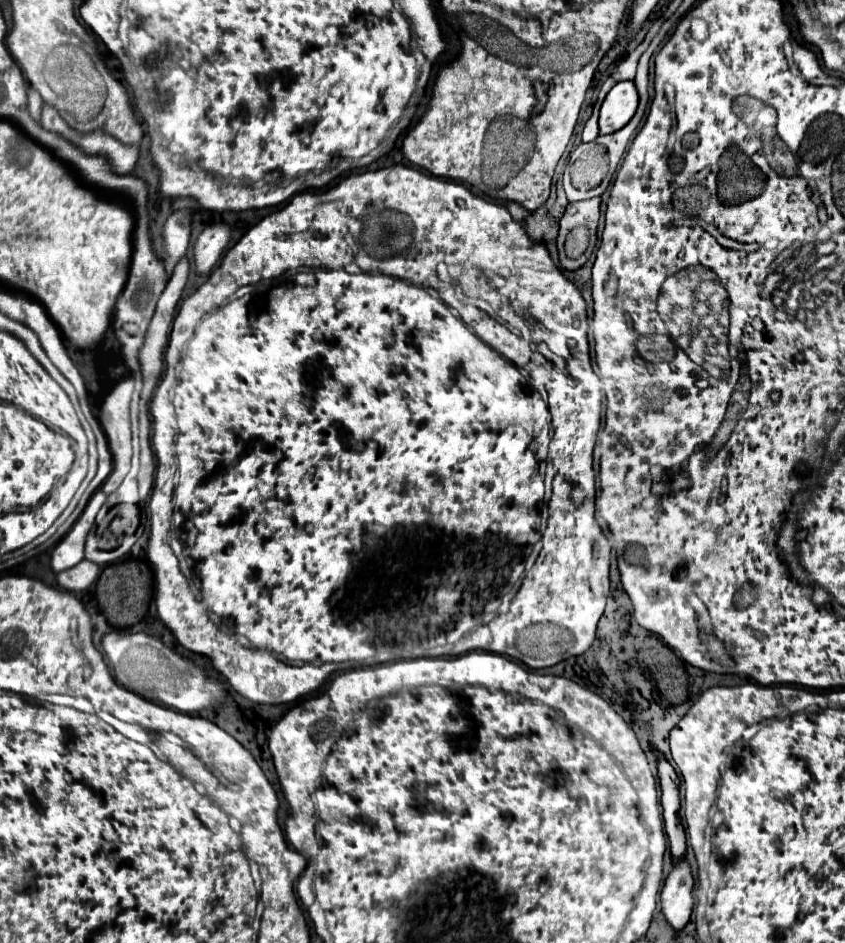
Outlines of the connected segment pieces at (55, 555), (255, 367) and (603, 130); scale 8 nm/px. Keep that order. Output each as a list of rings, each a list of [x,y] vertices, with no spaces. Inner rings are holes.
[[[83,511],[81,517],[75,521],[71,531],[59,541],[59,545],[51,553],[51,571],[61,573],[65,569],[75,567],[79,561],[83,561],[83,547],[85,547],[85,537],[89,529],[93,527],[97,511]]]
[[[395,165],[395,167],[391,167],[391,175],[389,175],[389,177],[391,177],[391,181],[385,181],[385,169],[379,169],[379,171],[367,171],[367,173],[361,173],[361,174],[349,174],[349,175],[347,175],[347,176],[346,176],[346,177],[345,177],[345,181],[341,181],[341,183],[339,183],[339,185],[337,185],[337,187],[336,187],[336,186],[334,186],[334,187],[331,187],[331,188],[329,188],[329,189],[327,189],[327,190],[326,190],[326,191],[324,191],[324,192],[319,192],[319,193],[317,193],[317,195],[313,195],[313,193],[299,193],[299,195],[295,195],[295,197],[293,197],[293,201],[289,201],[289,205],[285,205],[285,207],[283,207],[283,211],[277,211],[277,213],[271,213],[271,215],[267,215],[267,217],[265,217],[265,219],[263,219],[263,221],[259,221],[259,223],[257,223],[257,225],[255,225],[255,227],[251,227],[251,229],[249,229],[249,231],[247,231],[247,233],[245,233],[245,235],[243,235],[243,237],[241,237],[241,239],[239,239],[239,243],[237,243],[237,245],[235,245],[235,247],[233,247],[233,249],[229,249],[229,251],[227,251],[227,255],[225,255],[225,259],[223,259],[223,261],[221,261],[221,265],[219,265],[219,267],[217,267],[217,269],[215,269],[215,271],[213,271],[213,273],[211,273],[211,275],[209,275],[209,279],[207,279],[207,283],[205,283],[205,285],[201,285],[201,287],[199,287],[199,289],[197,289],[197,291],[195,291],[195,293],[193,293],[193,295],[191,295],[191,297],[187,297],[187,299],[185,299],[185,301],[183,301],[183,305],[181,305],[181,309],[179,309],[179,313],[177,313],[177,317],[175,317],[175,321],[173,321],[173,331],[171,331],[171,337],[169,337],[169,347],[167,347],[167,351],[165,351],[165,363],[166,363],[166,371],[165,371],[165,374],[164,374],[164,377],[163,377],[163,378],[162,378],[162,380],[161,380],[161,383],[160,383],[160,384],[159,384],[159,385],[158,385],[158,389],[157,389],[157,391],[156,391],[156,394],[155,394],[155,395],[154,395],[154,396],[153,396],[153,398],[152,398],[152,400],[151,400],[151,403],[150,403],[150,407],[149,407],[149,412],[150,412],[150,415],[151,415],[151,417],[152,417],[152,429],[153,429],[153,431],[152,431],[152,437],[151,437],[151,442],[152,442],[152,446],[153,446],[153,449],[155,449],[155,457],[157,457],[157,475],[155,475],[155,485],[153,485],[153,493],[151,493],[151,499],[149,499],[149,505],[147,505],[147,513],[149,513],[149,519],[151,519],[151,535],[149,535],[149,545],[147,545],[147,549],[145,549],[145,559],[147,559],[147,563],[149,563],[149,567],[151,567],[151,571],[153,571],[153,583],[155,583],[155,587],[153,587],[153,589],[155,589],[155,605],[157,605],[157,615],[159,615],[159,619],[161,619],[161,621],[163,621],[163,623],[165,623],[165,625],[167,625],[167,627],[169,627],[169,629],[171,629],[171,633],[173,633],[173,635],[175,635],[175,639],[177,639],[177,643],[179,643],[179,645],[183,645],[183,647],[185,647],[185,649],[189,649],[189,651],[193,651],[193,653],[197,653],[197,655],[203,655],[203,657],[207,657],[207,659],[209,659],[209,661],[211,661],[211,663],[213,663],[213,667],[214,667],[214,669],[215,669],[215,671],[217,671],[217,672],[218,672],[218,673],[219,673],[219,675],[220,675],[220,676],[221,676],[221,677],[222,677],[222,678],[223,678],[223,679],[225,679],[225,680],[226,680],[226,681],[227,681],[227,684],[228,684],[228,685],[230,685],[230,688],[231,688],[231,689],[232,689],[232,690],[233,690],[233,691],[237,691],[237,693],[239,693],[239,695],[241,695],[241,697],[245,697],[245,699],[249,699],[249,701],[253,701],[253,703],[263,703],[263,705],[281,705],[281,703],[291,703],[291,701],[295,701],[295,699],[299,699],[299,697],[303,697],[303,695],[309,695],[309,693],[313,693],[313,691],[317,691],[317,689],[321,689],[321,687],[323,687],[323,683],[325,683],[325,681],[327,681],[327,679],[329,679],[329,677],[331,677],[331,675],[333,675],[333,673],[335,673],[335,671],[337,671],[337,665],[319,665],[319,667],[317,667],[317,663],[318,663],[318,662],[320,662],[320,663],[321,663],[321,664],[322,664],[322,663],[341,663],[341,662],[345,662],[345,661],[350,661],[350,662],[353,662],[353,663],[356,663],[356,664],[360,664],[360,666],[367,666],[367,667],[368,667],[368,666],[374,666],[374,665],[376,665],[376,664],[380,664],[380,663],[384,663],[384,662],[385,662],[385,663],[387,663],[387,662],[395,662],[395,661],[398,661],[398,660],[401,660],[401,659],[417,659],[417,658],[421,658],[421,657],[427,657],[427,653],[426,653],[426,650],[425,650],[425,649],[430,649],[430,657],[454,657],[454,656],[459,656],[459,655],[462,655],[462,654],[464,654],[464,653],[466,653],[466,652],[469,652],[469,651],[491,651],[491,653],[499,653],[499,655],[509,655],[509,657],[511,657],[511,659],[517,659],[517,661],[519,661],[519,663],[523,663],[523,665],[527,665],[527,667],[531,667],[531,669],[545,669],[545,667],[553,667],[553,665],[557,665],[557,663],[559,663],[559,661],[565,661],[565,659],[567,659],[567,657],[577,657],[577,655],[581,655],[581,653],[585,653],[585,651],[587,651],[587,649],[589,649],[589,647],[591,647],[591,643],[593,643],[593,641],[595,641],[595,629],[597,629],[597,623],[599,623],[599,619],[601,619],[601,615],[603,615],[603,609],[605,609],[605,599],[607,599],[607,595],[609,595],[609,553],[611,553],[611,547],[609,547],[609,543],[607,543],[607,539],[605,539],[605,535],[603,535],[603,531],[601,531],[601,527],[597,527],[597,521],[595,521],[595,473],[593,473],[593,447],[595,447],[595,439],[597,439],[597,431],[599,431],[599,421],[601,421],[601,385],[599,385],[599,377],[597,377],[597,375],[595,375],[595,373],[593,373],[593,369],[591,369],[591,363],[589,363],[589,343],[587,343],[587,315],[585,315],[585,301],[583,301],[583,297],[581,297],[581,293],[579,293],[579,289],[577,289],[577,287],[575,287],[575,285],[573,285],[573,283],[571,283],[571,281],[569,281],[569,279],[567,279],[567,281],[565,281],[565,277],[563,277],[563,273],[561,273],[561,271],[559,271],[559,269],[557,269],[557,267],[555,267],[555,263],[553,263],[553,261],[551,261],[551,257],[549,257],[549,253],[547,253],[547,249],[545,249],[545,247],[541,247],[541,245],[537,245],[537,243],[531,243],[531,239],[529,239],[529,235],[527,235],[527,233],[525,233],[525,229],[523,229],[523,227],[521,227],[521,225],[519,225],[519,223],[517,223],[517,221],[513,221],[513,219],[511,219],[511,215],[509,215],[509,211],[507,211],[507,209],[505,209],[505,207],[503,207],[503,205],[497,205],[497,203],[489,203],[489,201],[485,201],[485,199],[481,199],[481,197],[477,197],[477,195],[473,195],[473,193],[471,193],[471,191],[469,191],[469,189],[465,189],[465,187],[463,187],[463,185],[461,185],[461,183],[457,183],[457,182],[455,182],[455,181],[451,181],[451,180],[449,180],[449,179],[443,179],[443,178],[441,178],[441,177],[437,177],[437,176],[434,176],[434,175],[425,175],[425,173],[421,173],[421,171],[415,171],[415,169],[414,169],[414,168],[411,168],[411,167],[407,167],[407,166],[404,166],[404,165]],[[371,245],[389,245],[389,253],[387,253],[387,255],[389,255],[389,257],[387,257],[387,259],[371,259]],[[349,253],[351,253],[351,261],[357,261],[357,265],[359,265],[359,267],[361,267],[361,269],[363,269],[363,271],[371,271],[371,269],[375,269],[375,265],[377,265],[377,267],[381,267],[381,271],[383,271],[383,273],[387,273],[387,275],[373,275],[373,273],[359,273],[359,275],[351,275],[351,273],[347,273],[347,271],[345,271],[345,270],[344,270],[344,269],[343,269],[343,267],[345,267],[345,265],[349,265]],[[297,267],[325,267],[325,269],[323,269],[323,268],[320,268],[320,269],[319,269],[319,268],[317,268],[317,269],[311,269],[311,271],[297,271],[297,273],[285,273],[285,271],[287,271],[287,269],[297,269]],[[447,267],[449,267],[449,273],[451,273],[451,275],[453,275],[453,277],[457,277],[457,279],[459,279],[459,281],[461,281],[461,283],[463,283],[463,287],[465,287],[465,291],[467,291],[467,293],[469,293],[469,295],[473,295],[473,297],[477,297],[477,299],[485,299],[485,301],[489,301],[489,303],[491,303],[491,305],[493,305],[493,309],[495,309],[495,313],[497,313],[497,315],[499,315],[499,317],[501,317],[501,319],[503,319],[503,321],[509,321],[509,325],[511,325],[511,327],[517,327],[517,329],[521,329],[521,333],[523,333],[523,335],[525,335],[525,337],[527,337],[527,339],[531,339],[531,341],[535,341],[535,343],[539,343],[539,329],[537,329],[537,323],[535,323],[535,325],[533,325],[533,320],[534,320],[534,319],[537,319],[537,321],[539,321],[539,322],[538,322],[538,323],[543,323],[543,327],[545,327],[545,329],[547,329],[547,331],[553,331],[553,333],[557,333],[557,335],[561,335],[561,337],[563,337],[563,339],[567,339],[567,341],[569,341],[569,339],[577,339],[577,341],[575,341],[575,343],[577,343],[577,345],[579,345],[579,347],[577,347],[577,349],[573,349],[573,353],[569,353],[569,355],[567,355],[567,359],[569,359],[569,361],[567,361],[567,371],[565,371],[565,373],[563,373],[563,371],[561,371],[561,385],[563,385],[563,391],[573,391],[573,395],[575,395],[575,405],[581,405],[581,421],[575,421],[575,425],[573,425],[573,427],[571,427],[571,429],[569,429],[569,431],[563,431],[563,429],[561,429],[561,431],[555,431],[555,437],[553,437],[553,439],[555,439],[555,445],[553,445],[553,447],[555,447],[555,451],[551,451],[551,455],[553,455],[553,457],[555,457],[555,459],[557,459],[557,463],[559,463],[559,467],[557,467],[557,477],[555,477],[555,479],[553,479],[553,495],[551,495],[551,499],[549,499],[549,503],[547,503],[547,511],[549,511],[549,521],[547,521],[547,529],[545,529],[545,533],[543,533],[543,549],[541,549],[541,553],[539,553],[539,557],[537,557],[537,561],[535,561],[535,565],[533,565],[533,569],[531,569],[531,573],[529,573],[529,575],[525,575],[525,579],[523,579],[523,583],[521,583],[521,587],[519,587],[519,591],[517,591],[517,595],[515,595],[515,599],[513,599],[513,603],[511,603],[511,609],[509,609],[509,613],[507,613],[507,615],[503,615],[503,617],[497,617],[497,615],[496,615],[496,614],[497,614],[497,609],[496,609],[496,608],[497,608],[497,603],[501,603],[501,599],[503,599],[503,597],[505,597],[505,595],[507,595],[507,593],[511,593],[511,591],[513,591],[513,589],[515,589],[515,585],[517,585],[517,583],[519,583],[519,579],[521,579],[521,577],[523,577],[523,573],[525,573],[525,569],[527,569],[527,559],[529,559],[529,555],[531,555],[531,553],[533,553],[533,547],[535,547],[535,543],[537,543],[537,541],[539,541],[539,537],[541,537],[541,523],[543,523],[543,521],[541,521],[541,509],[543,509],[543,505],[545,505],[545,501],[543,501],[543,477],[545,477],[545,459],[547,459],[547,447],[549,447],[549,423],[551,423],[551,413],[549,413],[549,409],[547,409],[547,405],[545,405],[545,401],[543,401],[543,399],[541,399],[541,395],[539,395],[539,393],[537,393],[537,391],[533,391],[533,389],[529,389],[529,387],[527,387],[527,381],[525,381],[525,377],[523,377],[523,375],[521,375],[521,371],[519,371],[519,367],[521,367],[521,369],[529,369],[529,363],[531,363],[531,361],[533,361],[533,357],[531,357],[531,355],[533,355],[533,353],[531,353],[531,351],[529,351],[529,353],[527,353],[527,351],[525,351],[525,349],[527,349],[527,347],[523,347],[523,337],[519,337],[519,335],[513,335],[513,333],[511,333],[511,331],[509,331],[509,329],[507,329],[507,331],[505,331],[505,327],[503,327],[503,325],[499,325],[499,323],[495,323],[495,325],[493,325],[493,327],[491,327],[491,329],[493,329],[493,331],[491,331],[491,333],[489,333],[489,335],[483,335],[483,341],[485,341],[485,343],[489,343],[489,345],[493,345],[493,347],[495,347],[495,349],[497,349],[497,351],[499,351],[499,353],[501,353],[501,355],[503,355],[503,357],[505,357],[505,359],[503,359],[503,357],[501,357],[501,355],[499,355],[499,353],[497,353],[497,351],[495,351],[495,349],[491,349],[491,347],[489,347],[489,345],[485,345],[485,343],[483,343],[483,341],[481,341],[481,339],[479,339],[479,337],[477,337],[477,335],[473,335],[473,333],[471,333],[471,331],[469,331],[469,329],[467,329],[467,327],[465,327],[465,323],[463,323],[463,321],[459,321],[459,319],[457,319],[457,317],[453,317],[453,315],[451,315],[451,311],[449,311],[449,307],[455,307],[455,309],[457,309],[457,310],[459,310],[459,312],[460,312],[460,315],[461,315],[461,317],[463,317],[463,315],[464,315],[464,316],[465,316],[465,313],[467,313],[467,312],[466,312],[466,311],[467,311],[467,310],[474,310],[474,306],[472,306],[472,305],[467,305],[467,304],[465,304],[465,309],[464,309],[464,306],[463,306],[463,301],[462,301],[462,300],[459,300],[459,299],[457,299],[457,297],[455,297],[455,289],[453,289],[453,285],[451,285],[451,283],[445,283],[445,281],[441,281],[441,279],[439,279],[439,277],[438,277],[438,271],[448,271],[448,269],[447,269]],[[248,285],[250,285],[250,286],[253,286],[253,287],[251,287],[251,291],[249,291],[249,293],[247,293],[247,295],[245,295],[245,287],[247,287],[247,286],[248,286]],[[425,287],[433,287],[433,289],[437,289],[437,291],[439,291],[439,297],[441,297],[441,299],[443,299],[443,301],[445,301],[445,303],[447,303],[447,305],[449,305],[449,307],[447,307],[447,305],[445,305],[445,303],[443,303],[443,301],[441,301],[441,299],[437,299],[437,297],[431,297],[431,295],[429,295],[429,291],[427,291],[427,289],[425,289]],[[174,532],[177,532],[177,537],[179,537],[179,541],[181,541],[181,545],[183,545],[183,549],[187,549],[187,553],[189,553],[189,557],[191,557],[191,561],[193,561],[193,571],[195,571],[195,575],[197,575],[197,579],[199,579],[199,595],[197,595],[197,594],[198,594],[198,592],[194,592],[194,591],[195,591],[195,588],[194,588],[194,586],[193,586],[193,585],[192,585],[192,584],[190,584],[190,586],[191,586],[191,590],[192,590],[192,591],[193,591],[193,593],[194,593],[194,595],[195,595],[195,596],[196,596],[196,598],[197,598],[197,599],[198,599],[198,600],[199,600],[199,601],[197,601],[197,599],[195,599],[195,597],[193,597],[193,593],[191,593],[191,591],[189,591],[189,585],[187,585],[187,581],[185,581],[185,577],[183,577],[183,573],[181,573],[181,571],[179,571],[179,563],[177,563],[177,559],[175,559],[175,555],[173,555],[173,551],[171,551],[171,547],[169,547],[169,539],[171,539],[171,533],[172,533],[172,539],[173,539],[173,538],[174,538]],[[210,613],[213,613],[213,614],[214,614],[214,615],[216,615],[216,616],[217,616],[217,617],[219,617],[219,619],[221,619],[221,622],[220,622],[220,623],[218,623],[218,624],[215,624],[215,625],[216,625],[216,626],[217,626],[217,627],[218,627],[218,628],[219,628],[219,629],[217,629],[217,627],[215,627],[215,625],[213,625],[213,623],[211,623],[211,621],[209,621],[209,616],[210,616]],[[273,653],[277,653],[277,655],[281,655],[281,657],[285,657],[285,659],[293,659],[293,661],[297,661],[297,659],[299,659],[299,661],[302,661],[302,663],[301,663],[301,665],[299,665],[299,664],[298,664],[298,665],[287,665],[287,663],[283,663],[283,661],[279,661],[279,659],[277,659],[277,657],[273,657]]]
[[[633,81],[617,83],[605,97],[601,111],[599,111],[599,135],[615,133],[617,129],[625,127],[629,119],[635,115],[637,109],[637,91]]]

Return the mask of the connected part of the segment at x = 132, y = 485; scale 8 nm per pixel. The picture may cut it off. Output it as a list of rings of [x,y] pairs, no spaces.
[[[135,423],[131,469],[129,469],[127,477],[123,479],[123,483],[119,485],[119,489],[107,497],[103,509],[111,509],[111,507],[115,507],[119,503],[139,503],[139,495],[137,495],[137,469],[139,469],[139,435],[137,435],[137,423]]]

